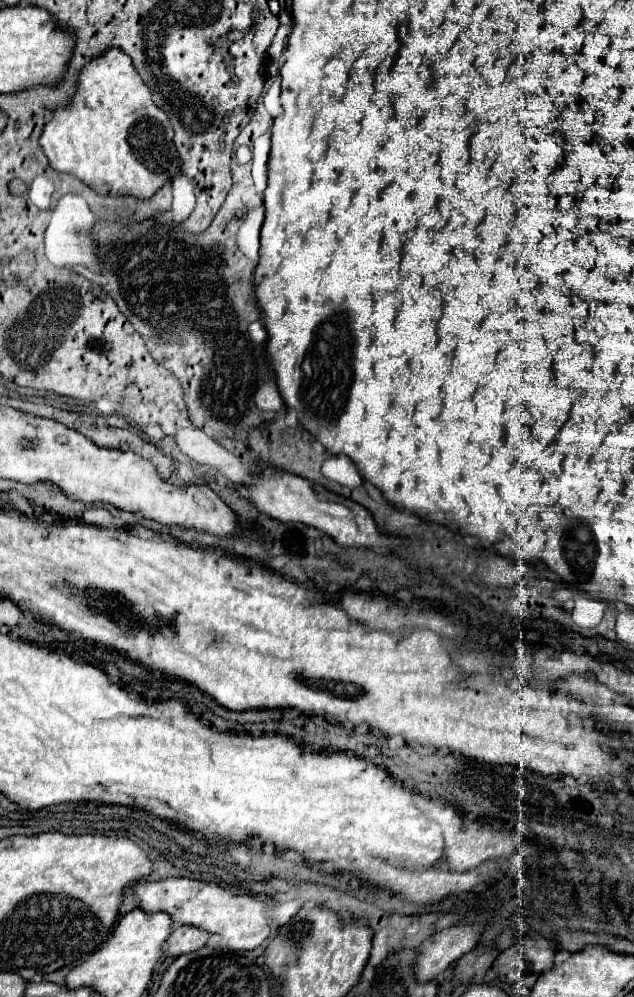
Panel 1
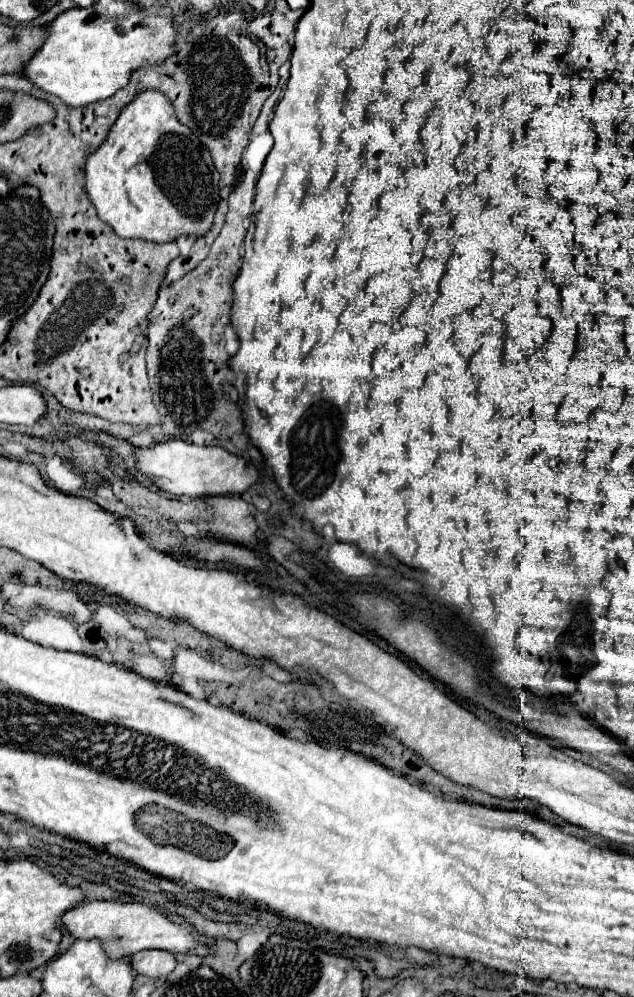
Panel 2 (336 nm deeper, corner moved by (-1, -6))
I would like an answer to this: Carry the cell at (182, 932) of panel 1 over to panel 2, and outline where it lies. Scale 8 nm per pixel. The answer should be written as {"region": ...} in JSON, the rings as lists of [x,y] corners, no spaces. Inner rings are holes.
{"region":[[[142,950],[130,956],[132,968],[150,978],[164,978],[176,966],[176,956],[166,950]]]}

